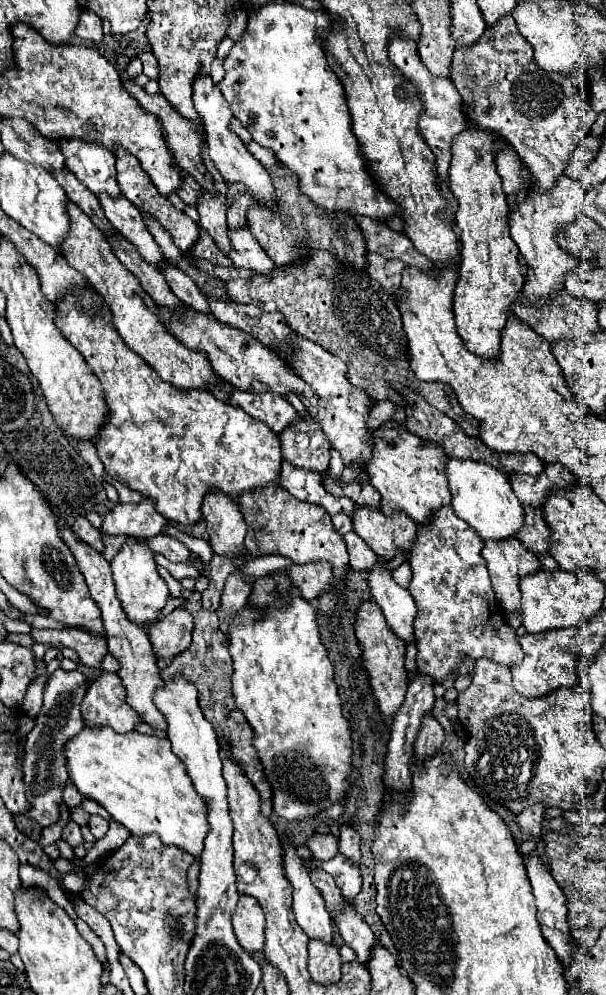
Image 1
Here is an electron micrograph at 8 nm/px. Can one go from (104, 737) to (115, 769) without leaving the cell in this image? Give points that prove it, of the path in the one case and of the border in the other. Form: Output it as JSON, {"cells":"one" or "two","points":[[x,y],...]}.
{"cells":"one","points":[[109,753]]}

